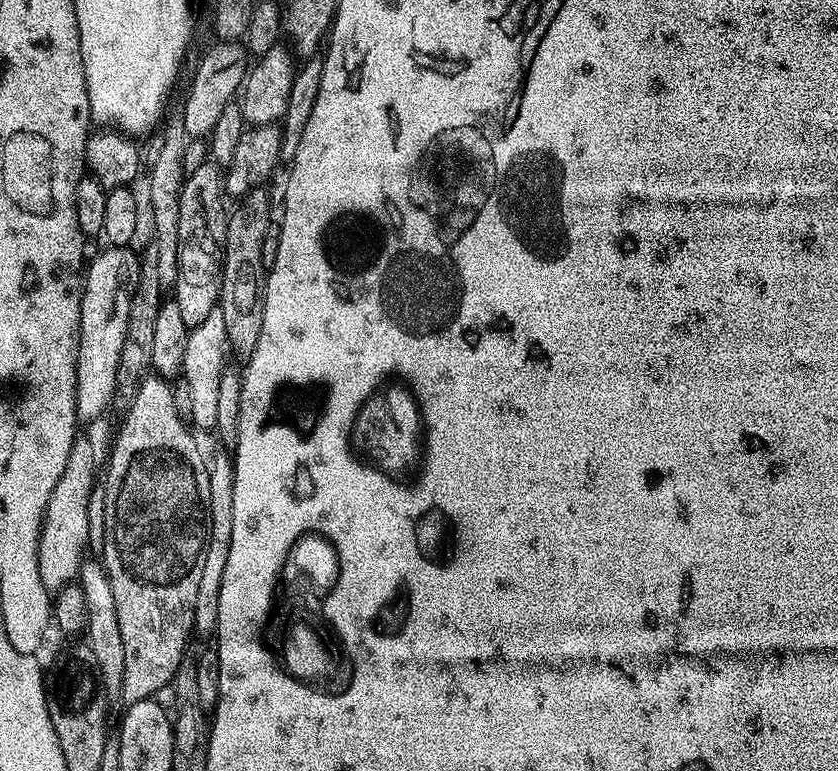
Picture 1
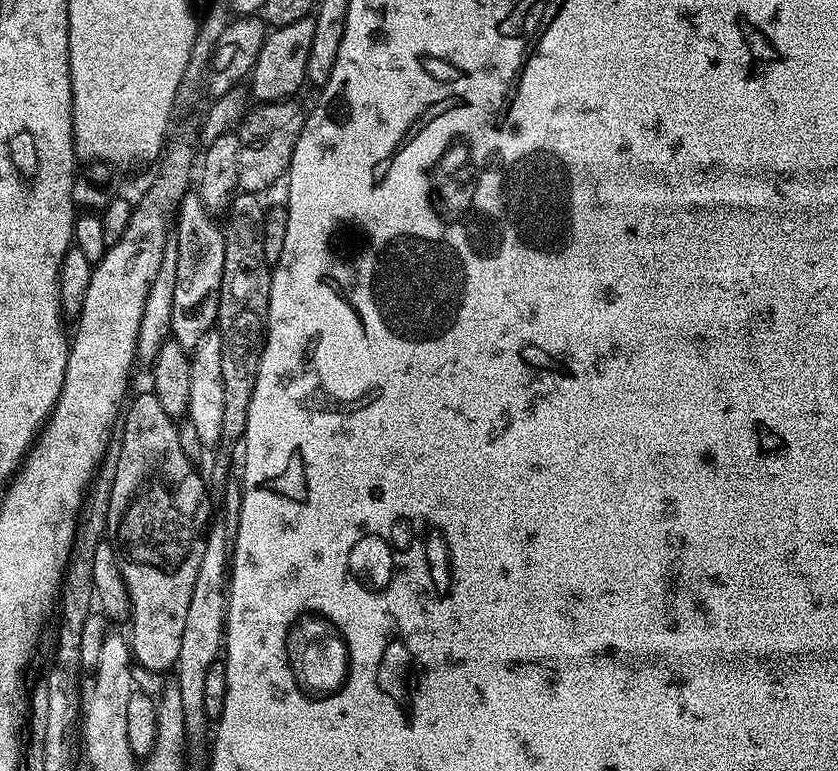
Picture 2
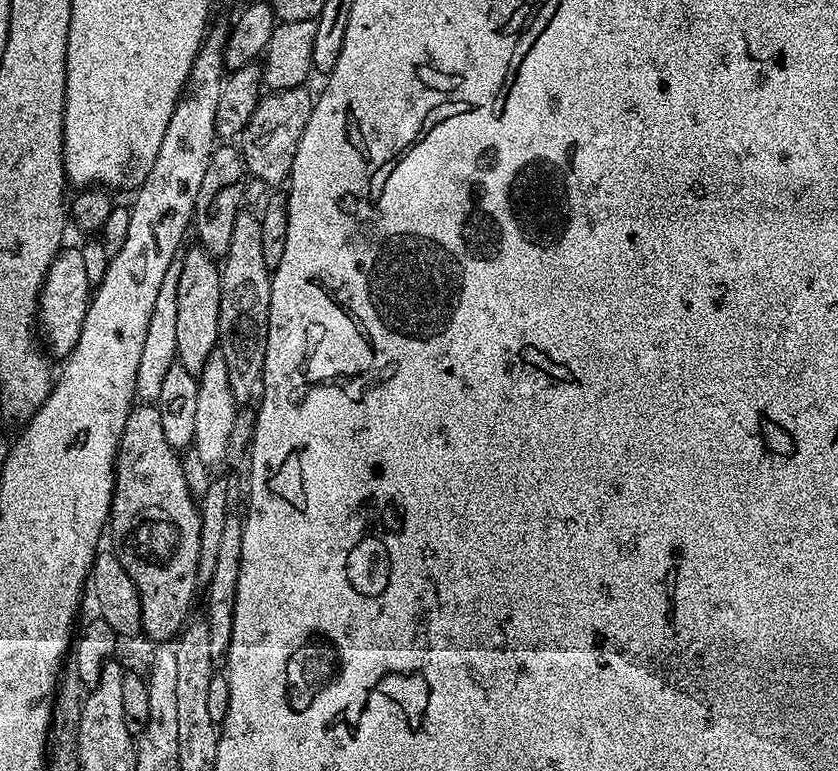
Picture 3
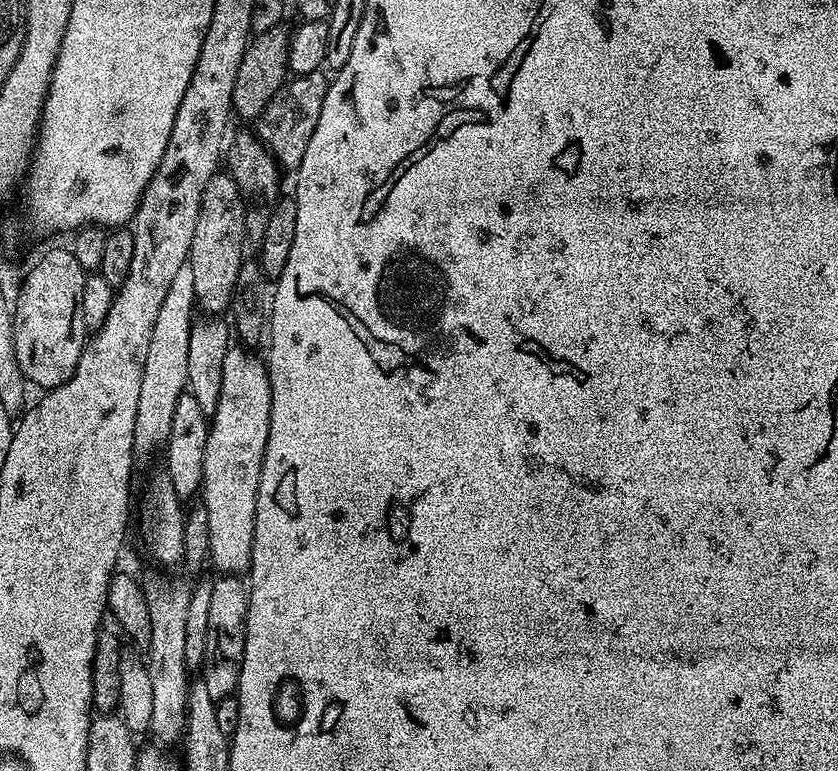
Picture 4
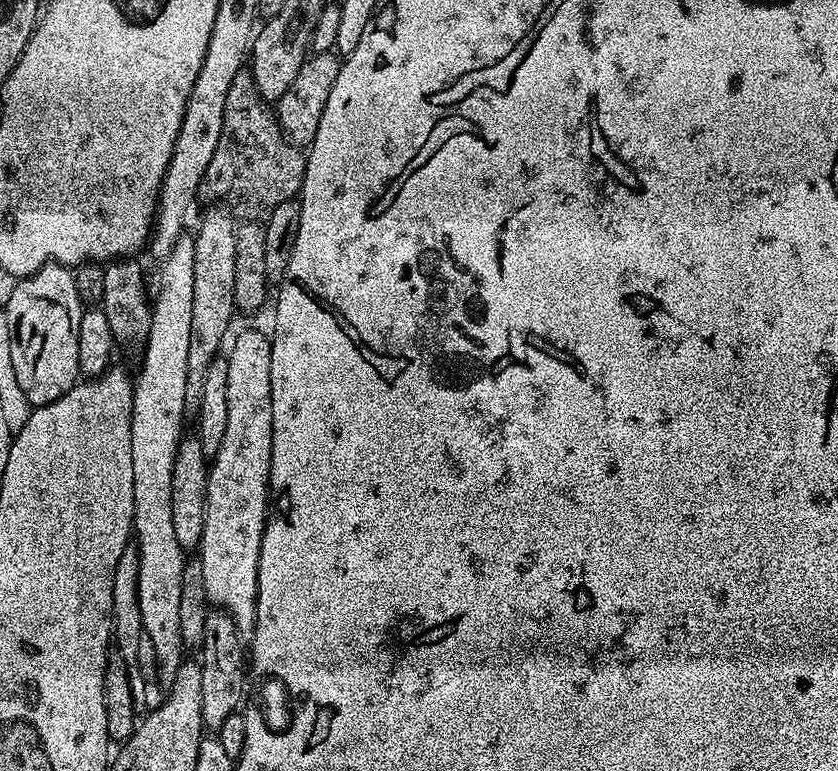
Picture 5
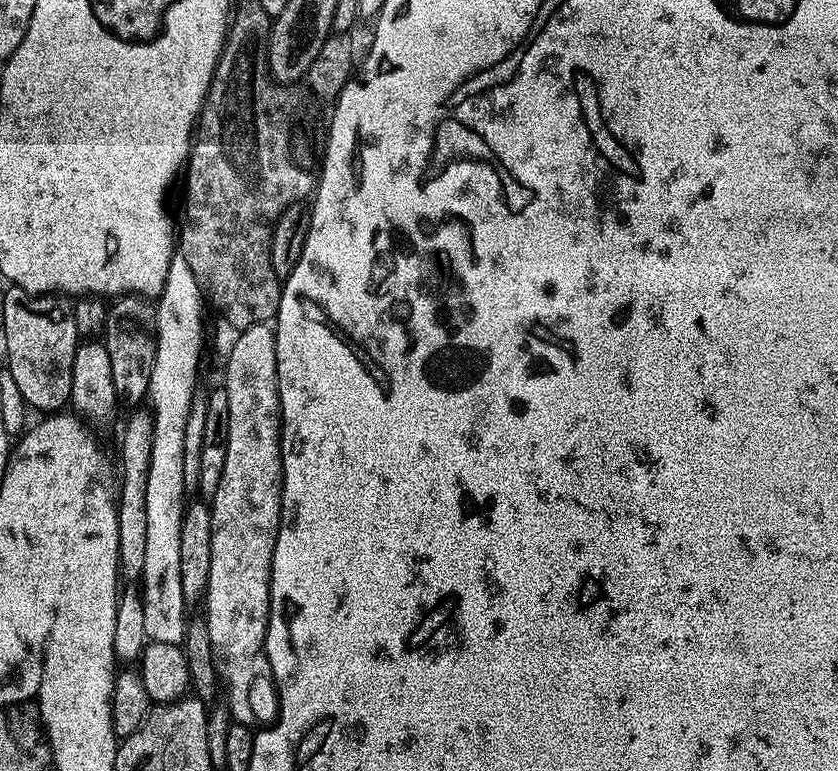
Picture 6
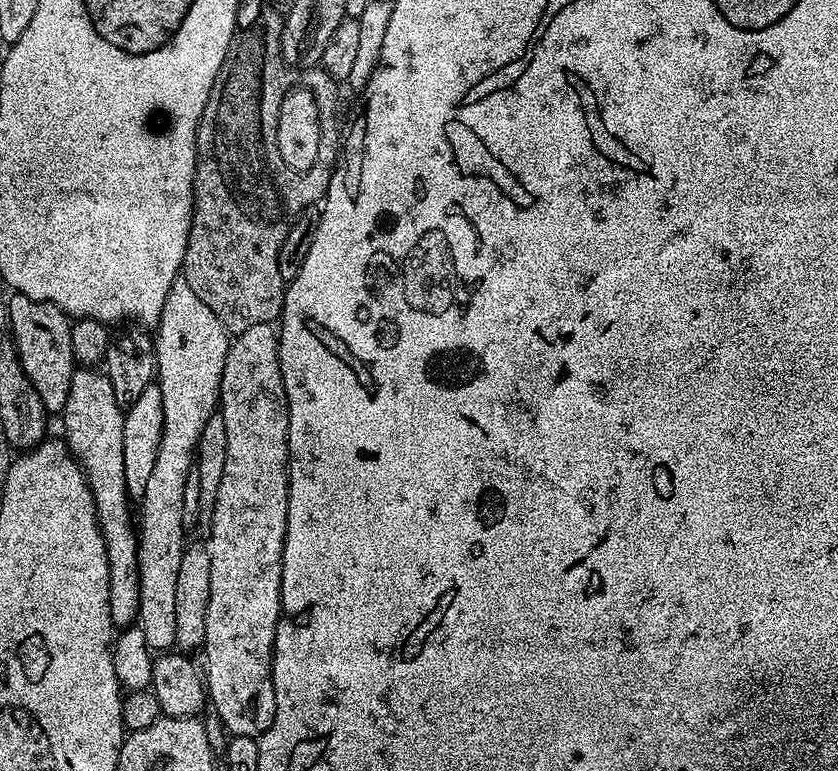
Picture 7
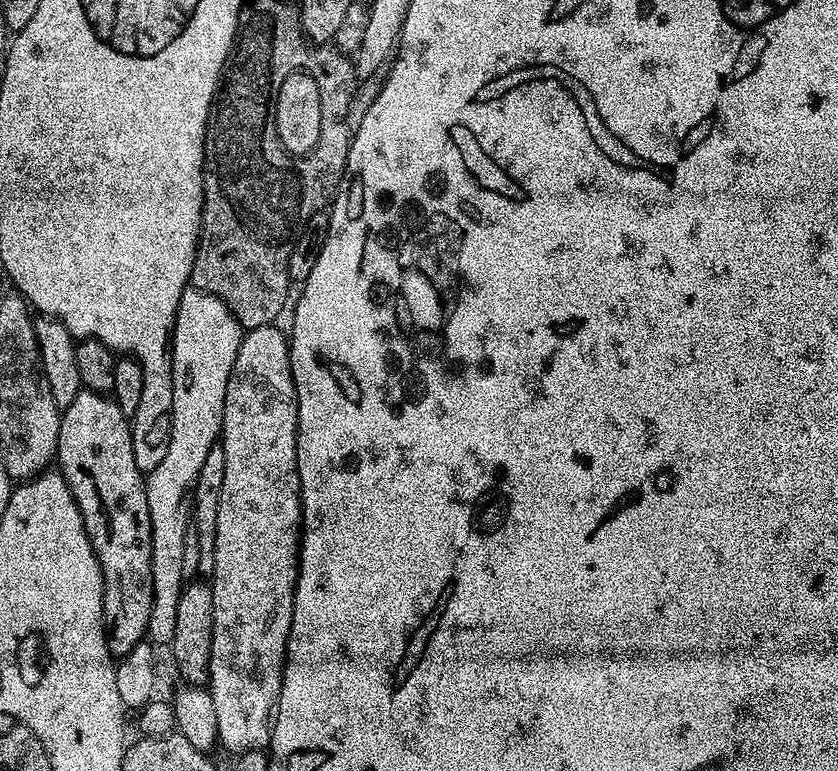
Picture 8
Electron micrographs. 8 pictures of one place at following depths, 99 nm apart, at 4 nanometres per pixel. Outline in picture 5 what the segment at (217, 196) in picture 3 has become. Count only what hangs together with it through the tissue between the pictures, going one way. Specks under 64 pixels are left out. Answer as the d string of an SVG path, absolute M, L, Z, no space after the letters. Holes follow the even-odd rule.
M210 206L202 216L198 232L194 234L194 293L190 318L190 347L187 358L186 391L183 402L185 419L200 415L203 383L210 362L217 359L218 350L228 332L234 314L234 267L237 260L235 220L222 206Z

